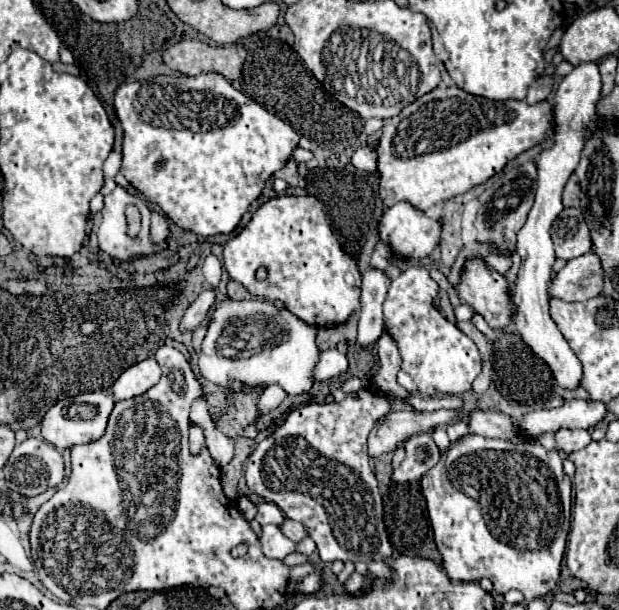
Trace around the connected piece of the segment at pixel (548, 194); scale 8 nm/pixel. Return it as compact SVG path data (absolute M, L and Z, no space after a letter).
M585 62L573 68L571 74L567 74L553 98L555 114L553 114L553 134L551 140L553 144L545 148L539 154L537 160L537 192L535 192L535 204L527 216L525 226L517 234L517 252L523 258L523 264L519 268L519 276L515 282L515 326L521 338L529 344L529 348L549 364L557 384L565 390L573 390L581 386L583 378L583 368L575 352L569 348L567 340L563 334L557 330L555 322L549 316L549 282L553 274L553 262L555 262L555 252L553 252L553 240L551 240L551 224L563 210L563 188L569 180L569 176L575 172L579 164L581 150L587 140L587 126L595 120L595 106L601 98L601 74L595 62Z

